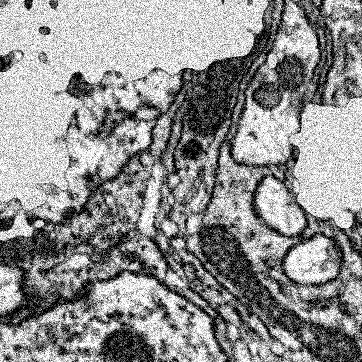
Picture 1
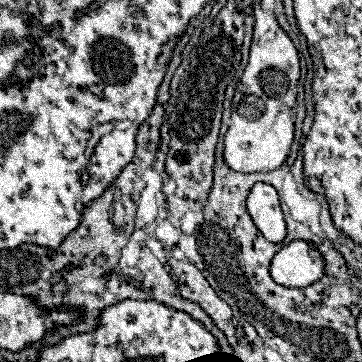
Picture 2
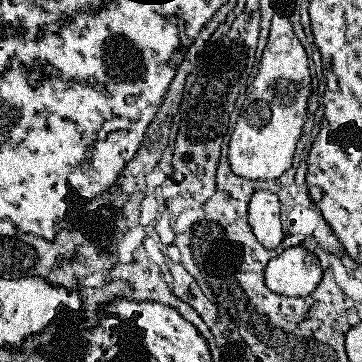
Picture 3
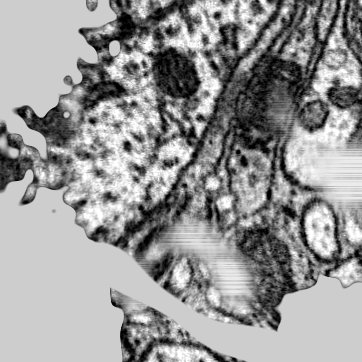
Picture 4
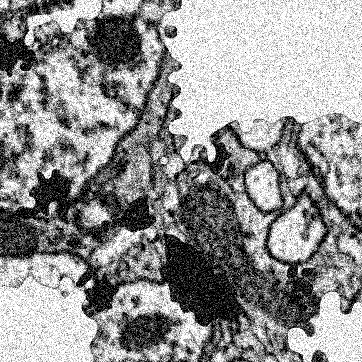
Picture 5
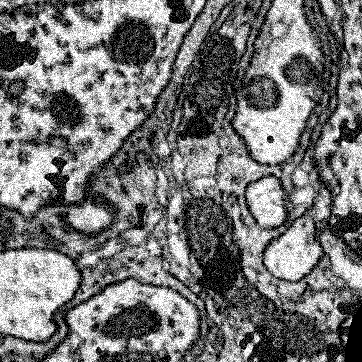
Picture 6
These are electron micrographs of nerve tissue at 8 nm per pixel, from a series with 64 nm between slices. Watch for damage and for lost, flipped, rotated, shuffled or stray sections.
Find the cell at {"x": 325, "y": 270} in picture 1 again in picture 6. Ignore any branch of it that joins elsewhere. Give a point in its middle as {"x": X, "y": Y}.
{"x": 292, "y": 256}

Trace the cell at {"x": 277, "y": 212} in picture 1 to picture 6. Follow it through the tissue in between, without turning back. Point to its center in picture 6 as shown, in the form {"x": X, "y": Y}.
{"x": 264, "y": 197}

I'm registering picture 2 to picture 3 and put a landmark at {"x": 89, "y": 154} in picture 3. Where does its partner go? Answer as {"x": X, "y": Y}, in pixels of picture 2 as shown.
{"x": 89, "y": 161}

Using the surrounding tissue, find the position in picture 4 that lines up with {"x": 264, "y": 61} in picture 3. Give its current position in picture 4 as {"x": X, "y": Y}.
{"x": 316, "y": 72}

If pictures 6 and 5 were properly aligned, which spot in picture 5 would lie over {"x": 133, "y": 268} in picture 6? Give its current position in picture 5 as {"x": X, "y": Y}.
{"x": 141, "y": 268}

